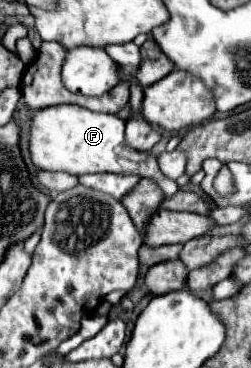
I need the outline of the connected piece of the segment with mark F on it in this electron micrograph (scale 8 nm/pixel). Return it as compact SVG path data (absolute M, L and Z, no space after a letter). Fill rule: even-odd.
M61 104L61 106L49 106L43 108L41 112L35 114L33 118L33 126L31 126L31 142L29 142L29 150L31 150L31 158L35 162L35 166L39 170L61 170L61 172L69 172L75 176L81 174L91 174L91 172L113 172L113 174L137 174L143 178L151 178L155 180L155 184L163 190L165 198L173 196L179 188L175 184L175 180L167 178L159 164L157 164L157 156L151 152L137 152L133 148L129 148L125 144L125 122L115 116L115 114L99 114L99 112L91 112L87 108L81 106L73 106L73 104Z

